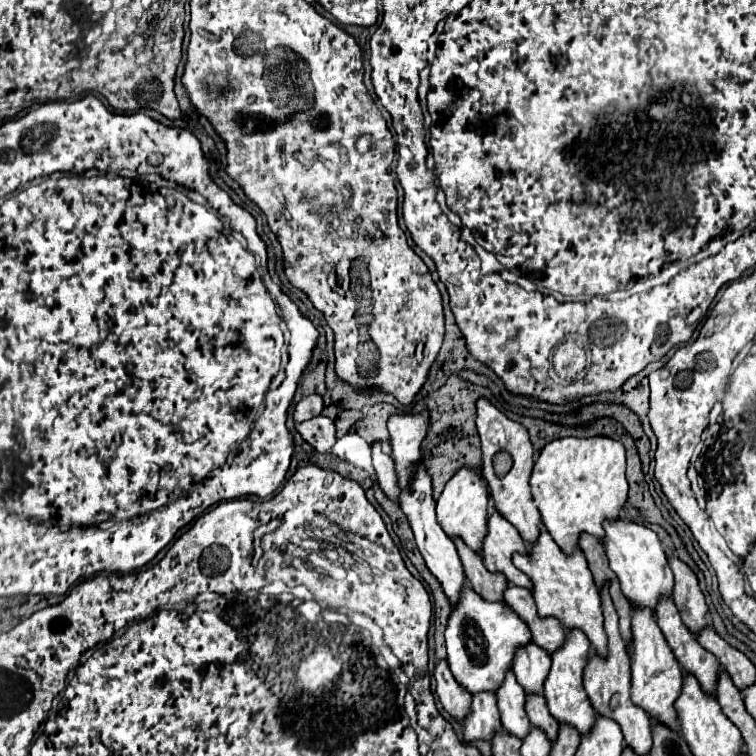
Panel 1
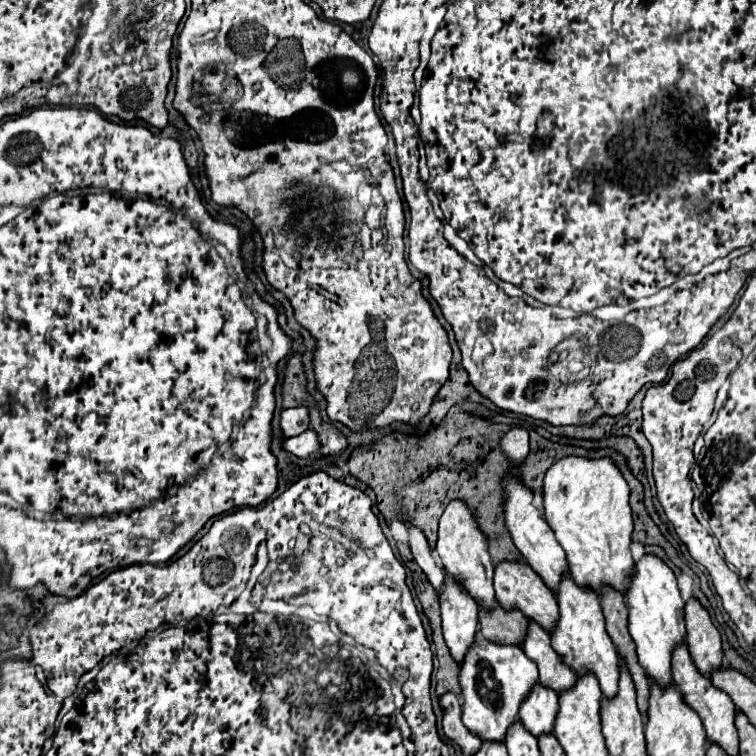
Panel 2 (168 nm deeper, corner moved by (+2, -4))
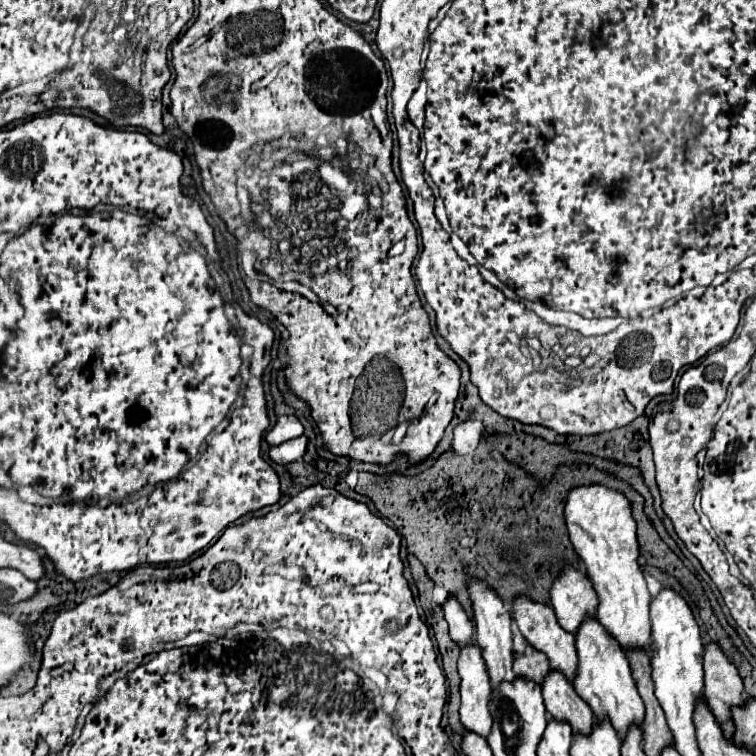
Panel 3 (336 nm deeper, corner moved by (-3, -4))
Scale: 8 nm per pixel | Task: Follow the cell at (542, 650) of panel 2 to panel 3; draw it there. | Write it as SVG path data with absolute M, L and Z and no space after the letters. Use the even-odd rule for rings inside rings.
M551 671L545 677L543 689L543 701L547 707L547 713L555 721L565 721L571 725L575 735L589 735L593 731L593 711L589 705L573 691L565 675L559 671Z

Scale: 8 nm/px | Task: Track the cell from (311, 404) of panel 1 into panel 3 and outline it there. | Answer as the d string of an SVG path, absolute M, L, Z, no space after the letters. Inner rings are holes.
M283 415L277 419L275 427L267 431L265 441L269 445L281 445L281 443L295 439L299 435L303 435L303 425L299 423L299 419L295 415Z

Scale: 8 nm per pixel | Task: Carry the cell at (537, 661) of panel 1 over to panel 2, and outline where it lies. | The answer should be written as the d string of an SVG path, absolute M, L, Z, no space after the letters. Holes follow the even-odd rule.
M538 681L520 703L518 715L534 737L552 731L552 719L556 717L556 699L556 691Z

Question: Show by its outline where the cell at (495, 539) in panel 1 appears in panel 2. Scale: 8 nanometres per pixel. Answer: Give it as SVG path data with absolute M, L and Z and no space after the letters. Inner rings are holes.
M500 561L494 567L494 591L496 591L496 601L502 607L518 607L528 619L536 619L546 631L548 623L556 619L556 597L544 583L544 579L524 561Z

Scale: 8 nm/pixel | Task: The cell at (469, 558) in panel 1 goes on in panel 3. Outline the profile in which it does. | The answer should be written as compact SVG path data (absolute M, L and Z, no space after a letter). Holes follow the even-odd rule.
M529 645L523 655L515 653L515 665L513 665L515 675L521 675L527 681L533 681L537 685L543 683L543 679L549 675L549 661L541 651L533 651Z

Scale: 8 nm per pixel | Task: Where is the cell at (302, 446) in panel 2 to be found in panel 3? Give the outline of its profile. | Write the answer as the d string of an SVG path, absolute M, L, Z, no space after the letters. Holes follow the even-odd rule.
M301 435L297 439L289 439L289 441L285 441L285 443L277 445L277 447L271 447L269 457L279 465L289 465L289 463L303 457L305 447L307 447L307 437Z

